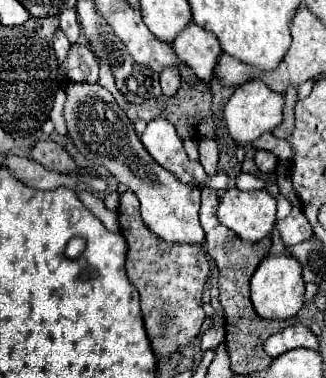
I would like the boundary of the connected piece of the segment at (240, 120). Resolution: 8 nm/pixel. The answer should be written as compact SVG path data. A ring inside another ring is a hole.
M247 81L245 85L239 85L235 93L229 97L229 101L223 107L223 119L229 129L229 135L237 143L253 143L259 135L273 131L277 121L283 117L283 95L273 93L263 81Z

